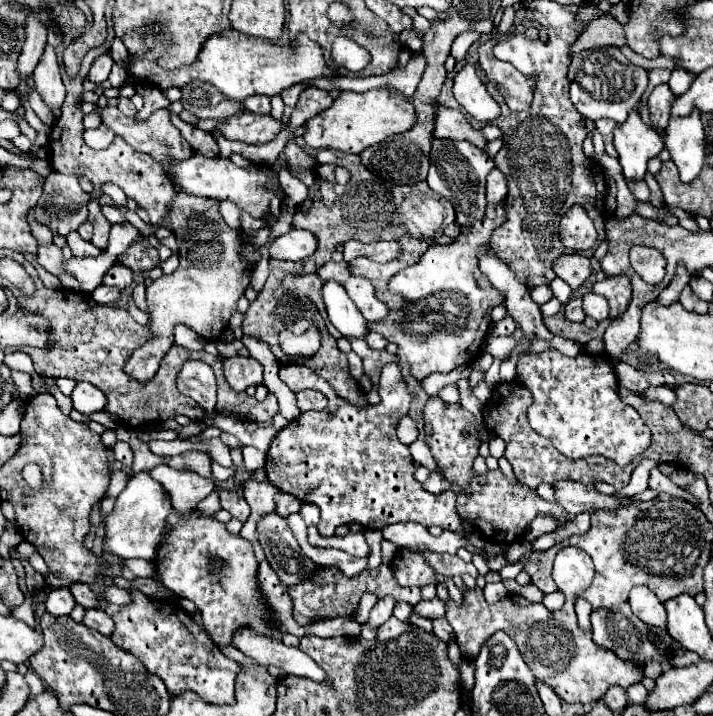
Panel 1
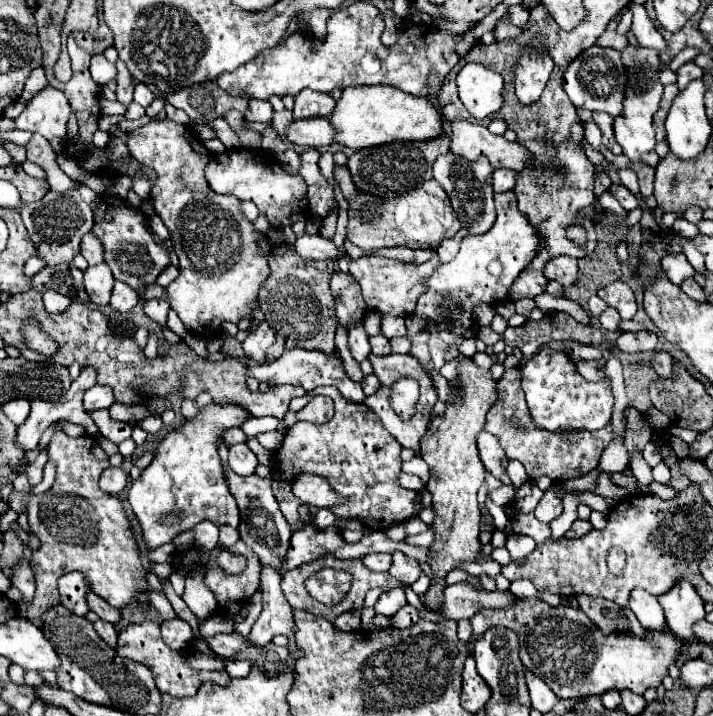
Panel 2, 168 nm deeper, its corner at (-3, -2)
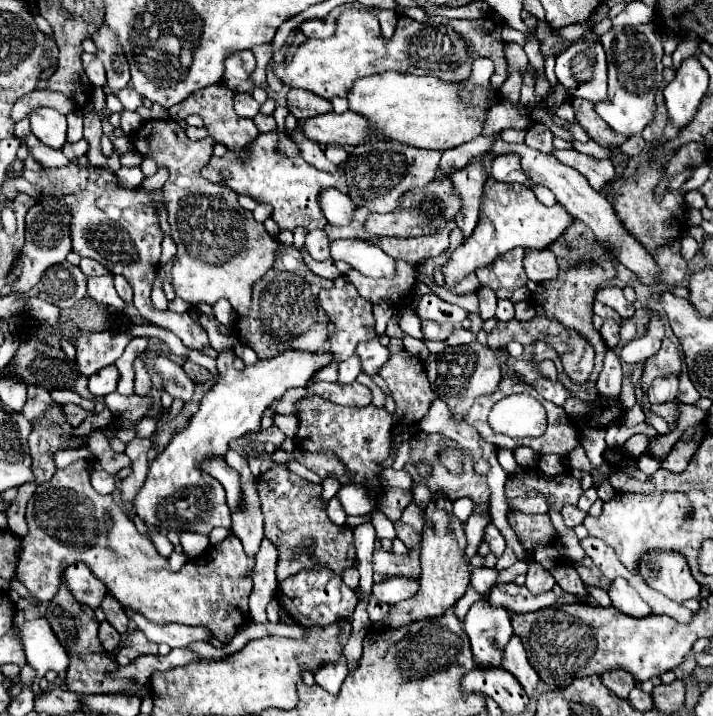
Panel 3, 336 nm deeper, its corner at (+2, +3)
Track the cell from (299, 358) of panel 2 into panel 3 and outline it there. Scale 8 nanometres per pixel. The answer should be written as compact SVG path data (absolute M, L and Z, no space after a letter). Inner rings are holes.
M340 275L334 279L334 287L332 289L322 289L320 295L320 305L324 307L324 311L331 322L336 326L334 337L330 337L330 351L334 353L334 361L324 367L322 371L316 373L314 381L336 381L336 367L340 361L348 359L350 355L355 354L356 345L360 341L368 341L374 337L374 315L372 315L372 303L364 301L358 293L356 287L348 281L346 275Z

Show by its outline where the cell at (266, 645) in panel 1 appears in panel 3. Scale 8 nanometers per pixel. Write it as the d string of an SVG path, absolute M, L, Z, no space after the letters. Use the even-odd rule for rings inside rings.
M126 613L130 621L152 641L152 643L168 643L174 647L186 647L194 641L206 641L212 633L202 627L186 627L186 625L154 625L146 617L140 617L138 613Z

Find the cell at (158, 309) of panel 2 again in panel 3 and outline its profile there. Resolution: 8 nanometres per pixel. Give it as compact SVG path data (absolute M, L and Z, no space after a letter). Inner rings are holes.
M102 275L102 277L90 277L88 279L88 297L92 297L96 303L114 307L114 309L124 309L124 301L118 297L112 275Z

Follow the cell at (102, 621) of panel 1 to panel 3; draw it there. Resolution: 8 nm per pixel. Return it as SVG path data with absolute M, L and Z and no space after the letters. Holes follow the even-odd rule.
M102 621L100 623L100 631L98 631L98 639L100 639L102 647L108 649L108 653L114 653L120 647L122 635L108 621Z

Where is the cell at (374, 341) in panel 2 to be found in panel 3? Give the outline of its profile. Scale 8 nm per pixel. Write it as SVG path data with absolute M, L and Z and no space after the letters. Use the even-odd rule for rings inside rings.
M374 337L370 341L360 343L356 347L356 355L362 361L362 373L368 375L368 377L374 377L374 375L378 375L380 367L388 361L390 351L388 351L388 347L380 345L380 341Z

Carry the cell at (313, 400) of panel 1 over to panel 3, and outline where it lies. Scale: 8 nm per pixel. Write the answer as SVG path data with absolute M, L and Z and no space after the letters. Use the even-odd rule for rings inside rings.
M274 415L274 423L286 433L286 437L294 437L298 429L298 419L294 415Z

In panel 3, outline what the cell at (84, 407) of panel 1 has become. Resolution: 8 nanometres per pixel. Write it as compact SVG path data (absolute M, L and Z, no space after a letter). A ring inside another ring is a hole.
M108 365L104 369L100 369L100 373L94 373L90 377L90 385L88 389L96 395L96 397L104 397L112 391L116 391L116 383L118 383L118 369L114 365Z

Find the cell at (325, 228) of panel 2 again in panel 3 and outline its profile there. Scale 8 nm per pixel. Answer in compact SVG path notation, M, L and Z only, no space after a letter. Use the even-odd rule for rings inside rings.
M320 229L310 231L310 233L306 235L306 243L304 243L304 247L306 247L306 251L310 253L310 257L312 257L312 259L316 259L316 261L330 259L328 245L330 245L330 241L328 241L326 233L324 233L324 231L320 231Z

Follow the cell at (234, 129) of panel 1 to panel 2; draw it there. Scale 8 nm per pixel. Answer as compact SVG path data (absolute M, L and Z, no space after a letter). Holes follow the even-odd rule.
M307 118L307 120L295 120L289 124L283 132L283 136L297 144L307 148L319 148L333 144L333 128L329 126L327 118Z

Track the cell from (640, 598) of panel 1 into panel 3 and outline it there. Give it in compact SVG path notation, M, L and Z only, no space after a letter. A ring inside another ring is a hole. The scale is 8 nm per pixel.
M616 577L608 587L608 597L612 601L612 607L618 611L630 615L630 617L646 617L650 615L650 607L642 601L642 597L628 585L626 579Z

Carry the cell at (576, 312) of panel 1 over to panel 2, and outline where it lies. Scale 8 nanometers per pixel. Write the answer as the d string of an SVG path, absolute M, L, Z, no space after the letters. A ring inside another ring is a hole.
M591 296L587 302L587 312L591 318L597 318L601 314L601 310L605 310L605 308L607 308L607 304L599 296Z

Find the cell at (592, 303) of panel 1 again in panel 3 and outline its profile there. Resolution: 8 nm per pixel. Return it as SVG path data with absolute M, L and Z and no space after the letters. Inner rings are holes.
M606 319L600 329L600 335L602 335L608 349L616 349L620 345L620 325L616 321Z

